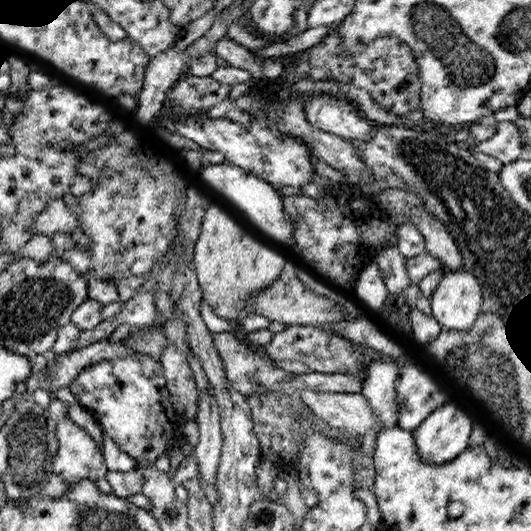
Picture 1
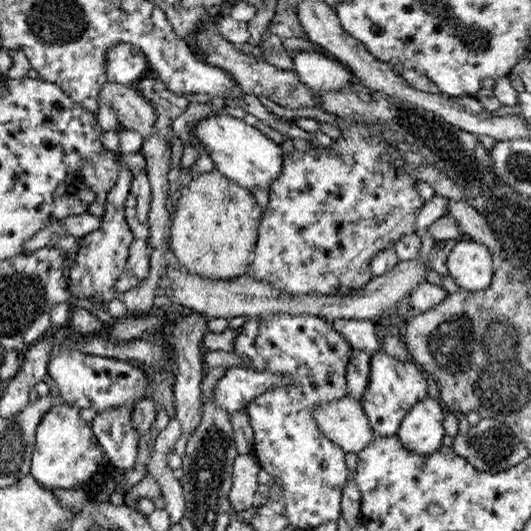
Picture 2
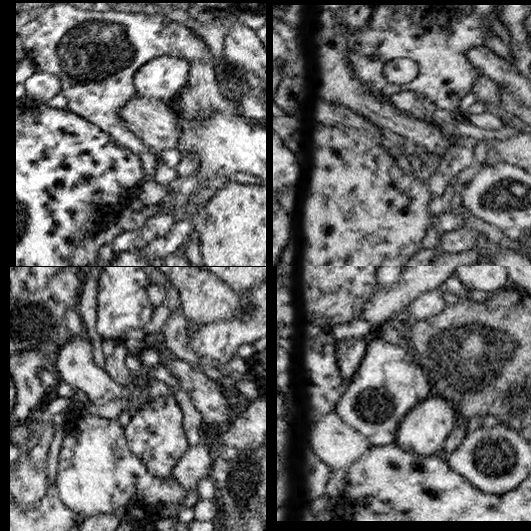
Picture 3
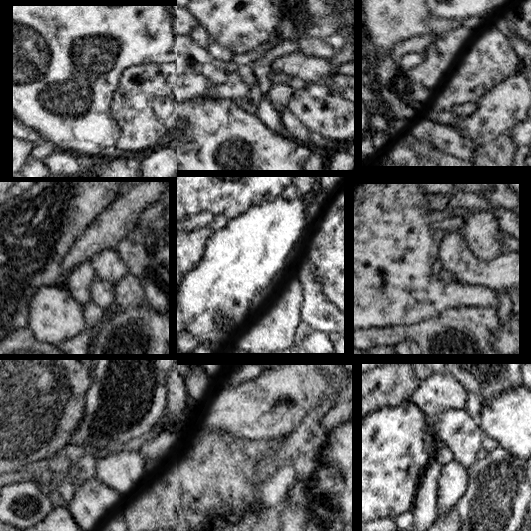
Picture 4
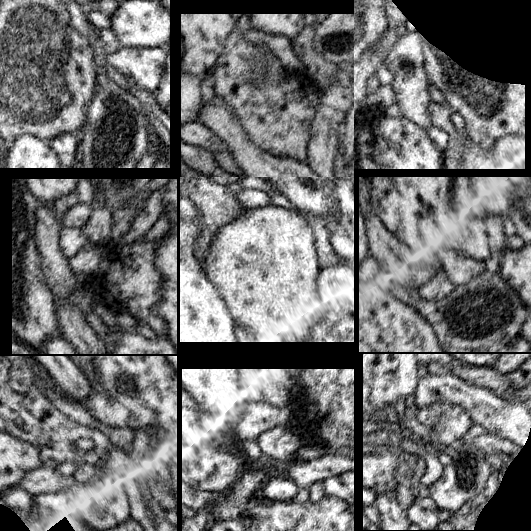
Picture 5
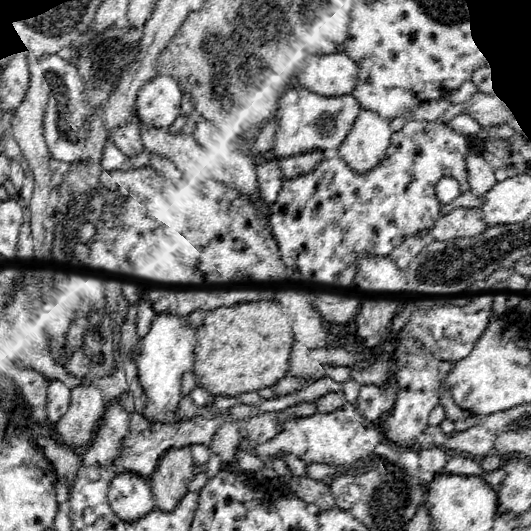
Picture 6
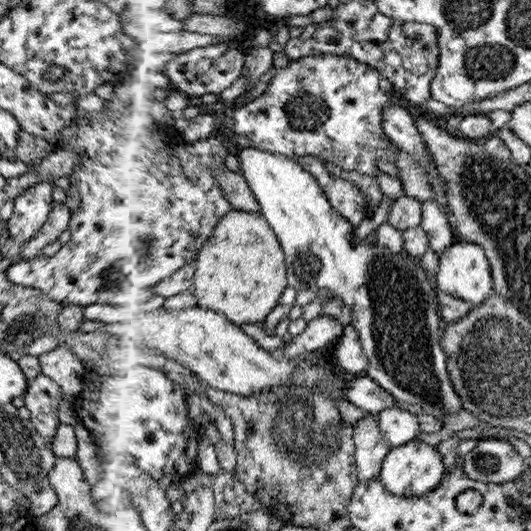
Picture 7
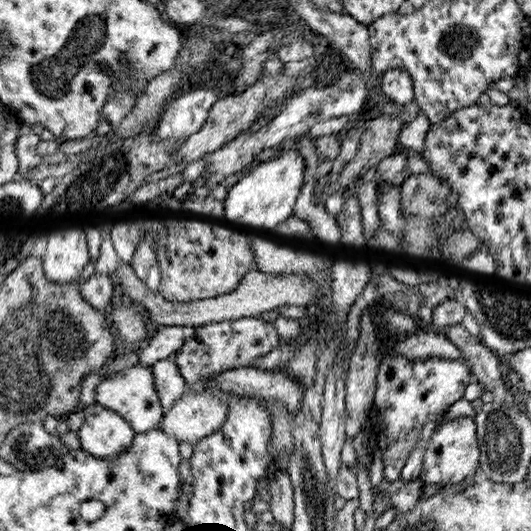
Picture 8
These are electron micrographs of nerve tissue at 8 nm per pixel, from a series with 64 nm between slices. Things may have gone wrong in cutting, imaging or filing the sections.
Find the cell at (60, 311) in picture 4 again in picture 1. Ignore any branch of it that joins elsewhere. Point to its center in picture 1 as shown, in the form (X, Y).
(456, 302)

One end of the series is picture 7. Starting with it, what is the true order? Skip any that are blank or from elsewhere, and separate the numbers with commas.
7, 4, 5, 1, 8, 2, 6, 3

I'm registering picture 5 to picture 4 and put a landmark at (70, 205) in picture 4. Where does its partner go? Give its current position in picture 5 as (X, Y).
(16, 277)

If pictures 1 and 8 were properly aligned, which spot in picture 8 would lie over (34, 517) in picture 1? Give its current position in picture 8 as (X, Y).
(491, 503)

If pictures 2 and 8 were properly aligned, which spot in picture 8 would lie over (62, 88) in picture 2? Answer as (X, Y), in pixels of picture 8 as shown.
(458, 112)

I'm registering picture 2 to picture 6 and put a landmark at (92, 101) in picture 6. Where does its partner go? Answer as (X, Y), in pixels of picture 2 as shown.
(498, 204)

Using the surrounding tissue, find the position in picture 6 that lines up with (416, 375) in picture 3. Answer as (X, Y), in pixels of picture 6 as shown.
(286, 107)

